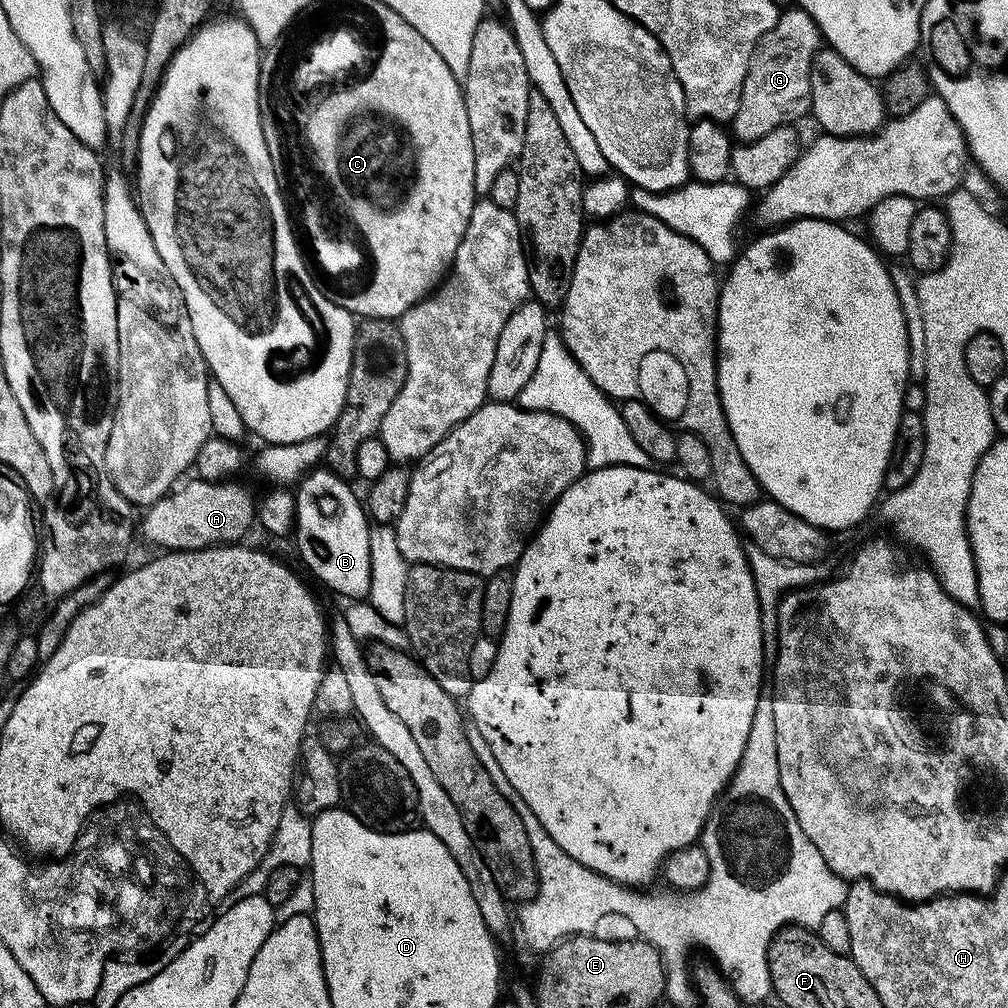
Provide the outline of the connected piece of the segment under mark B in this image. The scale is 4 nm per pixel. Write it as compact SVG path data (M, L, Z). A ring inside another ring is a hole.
M320 466L299 481L295 489L296 524L294 539L300 551L300 560L329 588L343 598L364 598L370 590L370 517L365 505L352 493L343 476L336 476L327 467Z

